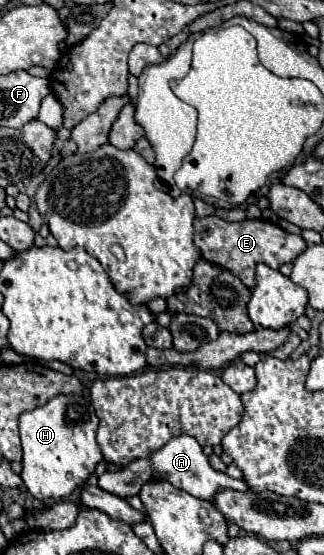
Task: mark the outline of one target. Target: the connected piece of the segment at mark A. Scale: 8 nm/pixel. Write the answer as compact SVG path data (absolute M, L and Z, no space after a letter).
M191 436L171 438L163 448L151 452L147 458L133 460L131 464L123 466L123 468L107 470L105 474L99 476L99 486L105 492L113 492L115 496L129 498L129 496L137 496L141 492L143 484L159 482L159 478L171 482L175 488L181 488L181 490L185 490L191 496L201 498L201 500L213 500L215 494L225 490L225 488L233 488L233 490L241 490L241 492L247 490L247 484L243 480L235 480L235 478L211 468L211 464L209 464L207 456L203 454L199 442L195 438L191 438Z

